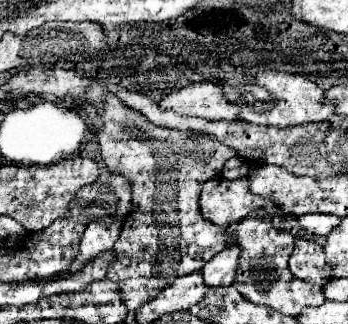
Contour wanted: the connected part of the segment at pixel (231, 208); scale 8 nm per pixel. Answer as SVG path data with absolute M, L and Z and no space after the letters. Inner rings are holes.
M212 178L204 184L200 194L200 212L206 220L228 226L246 218L252 210L264 208L268 216L276 214L276 204L272 200L262 200L262 196L252 196L248 190L246 178L240 180L224 180Z

